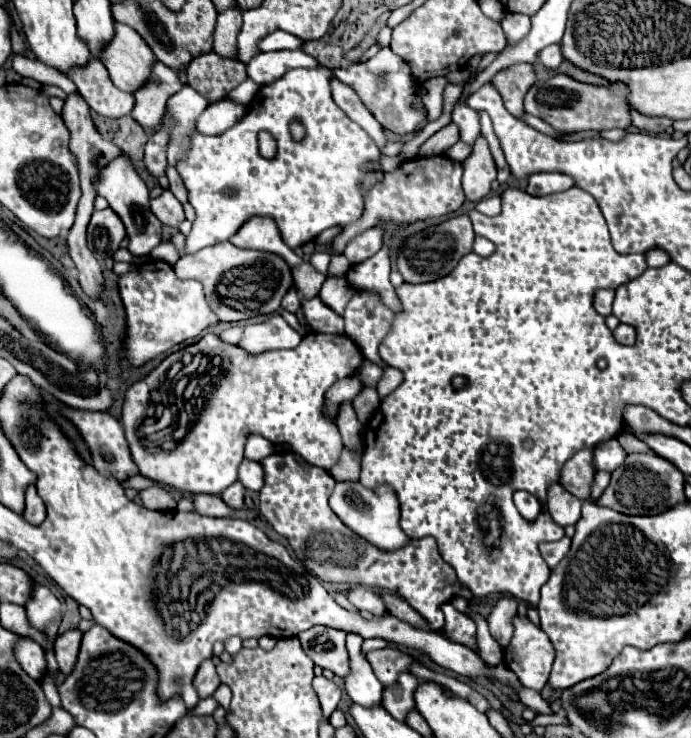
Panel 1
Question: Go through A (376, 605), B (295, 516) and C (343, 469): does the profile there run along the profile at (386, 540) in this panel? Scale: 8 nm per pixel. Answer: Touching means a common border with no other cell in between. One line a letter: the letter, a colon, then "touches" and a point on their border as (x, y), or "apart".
A: apart
B: touches (356, 533)
C: touches (348, 481)

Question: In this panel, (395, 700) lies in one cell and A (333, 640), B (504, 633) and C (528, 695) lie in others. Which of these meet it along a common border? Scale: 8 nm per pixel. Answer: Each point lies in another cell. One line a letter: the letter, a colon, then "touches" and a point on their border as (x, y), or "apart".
A: apart
B: apart
C: apart

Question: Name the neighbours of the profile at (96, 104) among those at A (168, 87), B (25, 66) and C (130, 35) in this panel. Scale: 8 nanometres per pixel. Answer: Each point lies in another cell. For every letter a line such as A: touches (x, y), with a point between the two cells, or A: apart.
A: touches (133, 105)
B: touches (71, 80)
C: touches (112, 80)

